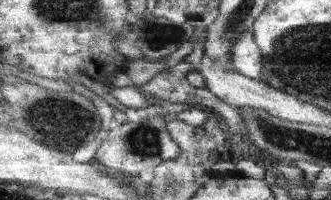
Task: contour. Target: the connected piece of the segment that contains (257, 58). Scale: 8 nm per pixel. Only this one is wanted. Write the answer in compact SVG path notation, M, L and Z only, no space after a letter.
M252 31L236 40L232 48L232 61L237 72L255 80L264 80L265 58Z

